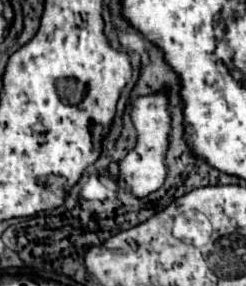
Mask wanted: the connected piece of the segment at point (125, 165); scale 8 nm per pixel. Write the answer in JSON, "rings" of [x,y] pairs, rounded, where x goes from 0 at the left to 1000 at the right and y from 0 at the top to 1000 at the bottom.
{"rings":[[[663,325],[557,339],[533,360],[533,423],[565,465],[557,514],[524,528],[500,556],[476,570],[476,612],[467,633],[508,633],[516,668],[541,689],[598,689],[606,675],[638,668],[671,626],[671,528],[679,528],[679,472],[687,472],[687,388],[679,388],[679,339]]]}

